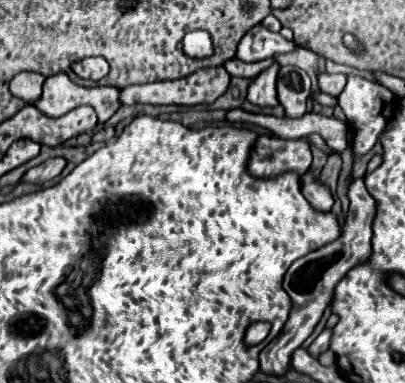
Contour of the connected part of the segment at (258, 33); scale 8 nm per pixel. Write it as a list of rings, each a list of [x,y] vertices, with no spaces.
[[[256,24],[238,42],[238,54],[236,56],[242,62],[256,62],[256,60],[272,58],[276,54],[288,54],[294,48],[296,46],[292,40],[286,40],[280,34],[270,32],[262,24]]]

